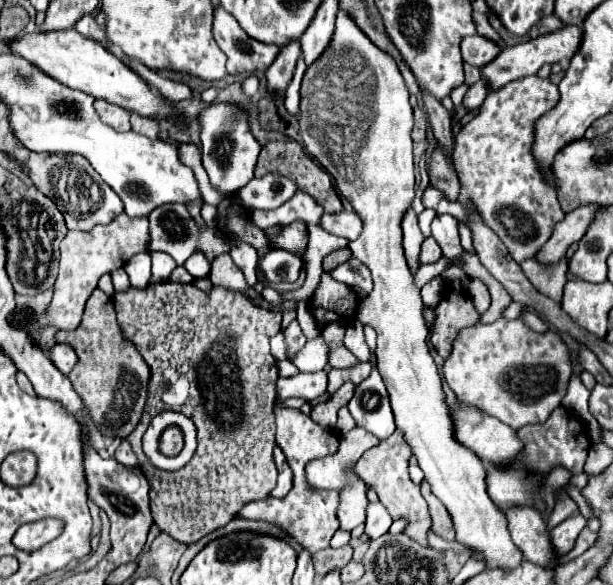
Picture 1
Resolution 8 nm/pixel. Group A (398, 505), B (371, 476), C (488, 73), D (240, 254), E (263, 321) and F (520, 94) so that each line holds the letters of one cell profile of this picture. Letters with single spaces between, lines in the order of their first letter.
A B
C
D
E
F

